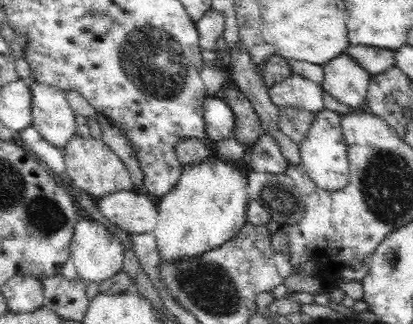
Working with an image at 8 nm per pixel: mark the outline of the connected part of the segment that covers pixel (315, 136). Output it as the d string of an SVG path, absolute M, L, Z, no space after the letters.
M325 108L318 113L306 137L299 143L301 164L318 190L338 191L346 187L351 176L348 146L341 128L341 116Z

